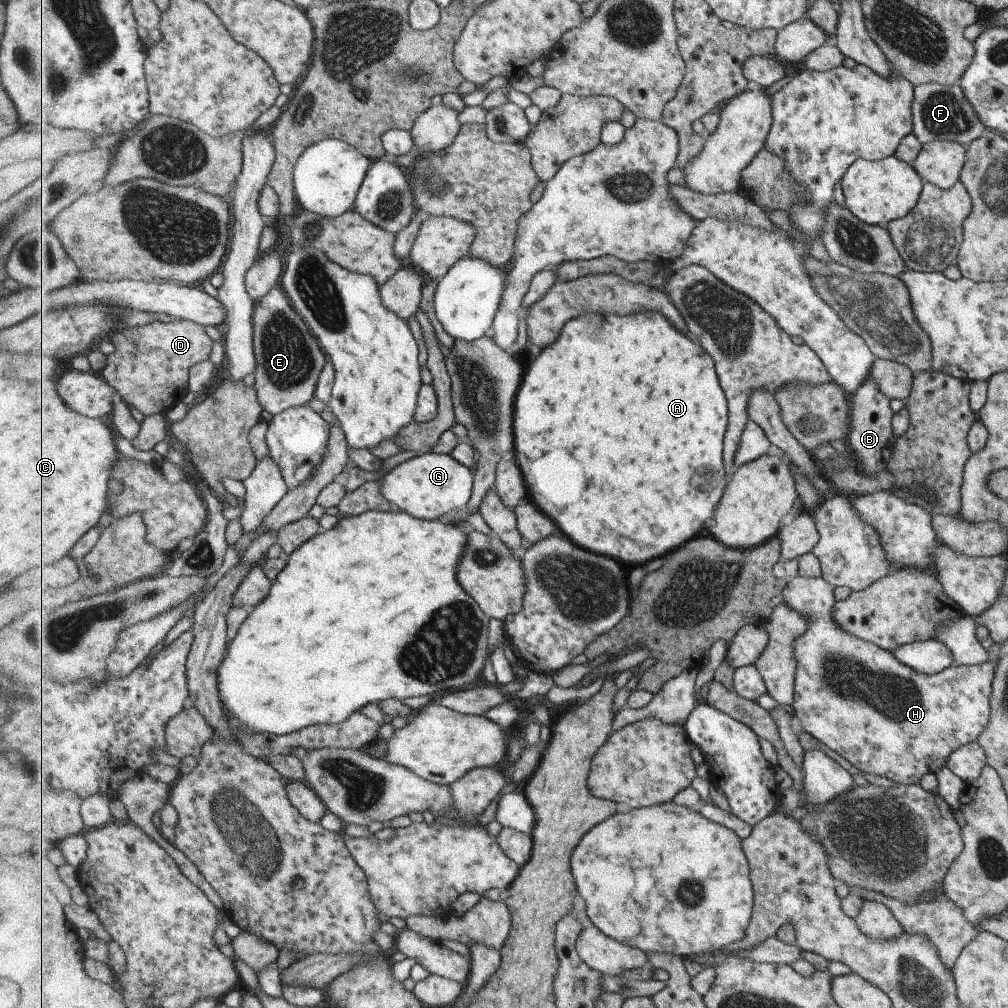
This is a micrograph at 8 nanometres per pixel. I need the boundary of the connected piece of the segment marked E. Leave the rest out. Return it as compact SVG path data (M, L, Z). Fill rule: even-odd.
M281 284L275 287L263 300L256 303L254 308L254 347L256 350L257 364L255 387L258 392L259 402L264 410L275 415L285 412L288 408L306 405L317 388L317 380L324 371L329 358L319 344L317 337L303 317L292 307L286 292Z

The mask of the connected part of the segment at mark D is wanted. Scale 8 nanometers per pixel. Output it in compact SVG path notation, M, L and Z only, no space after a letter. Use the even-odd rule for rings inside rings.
M193 321L149 323L148 325L121 326L109 336L115 352L107 356L101 375L120 394L125 404L135 408L145 417L167 412L189 391L191 367L207 361L213 340L207 336L203 325Z

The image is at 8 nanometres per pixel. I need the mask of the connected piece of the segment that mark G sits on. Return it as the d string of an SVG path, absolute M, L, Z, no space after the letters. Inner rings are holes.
M420 454L397 465L379 483L382 484L383 494L395 505L395 509L407 511L423 520L435 520L453 514L453 510L467 506L474 494L473 472L448 454Z

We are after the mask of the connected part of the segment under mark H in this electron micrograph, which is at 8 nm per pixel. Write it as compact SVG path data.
M820 576L817 578L795 577L788 581L786 590L784 591L784 603L791 608L798 610L808 620L808 630L798 639L796 643L796 659L798 660L797 679L794 688L794 701L790 710L799 718L801 728L810 734L815 740L819 740L821 744L825 744L827 748L833 750L852 764L858 770L867 774L876 774L877 776L885 776L889 780L899 785L917 785L923 775L938 771L946 763L947 757L959 747L969 743L975 743L979 733L988 723L990 711L990 694L992 693L992 676L994 664L996 663L995 652L989 653L988 660L978 665L951 665L941 672L924 675L914 671L907 665L901 664L890 652L884 651L875 644L862 641L855 638L834 623L830 617L830 610L834 606L833 588L828 581L824 581Z

